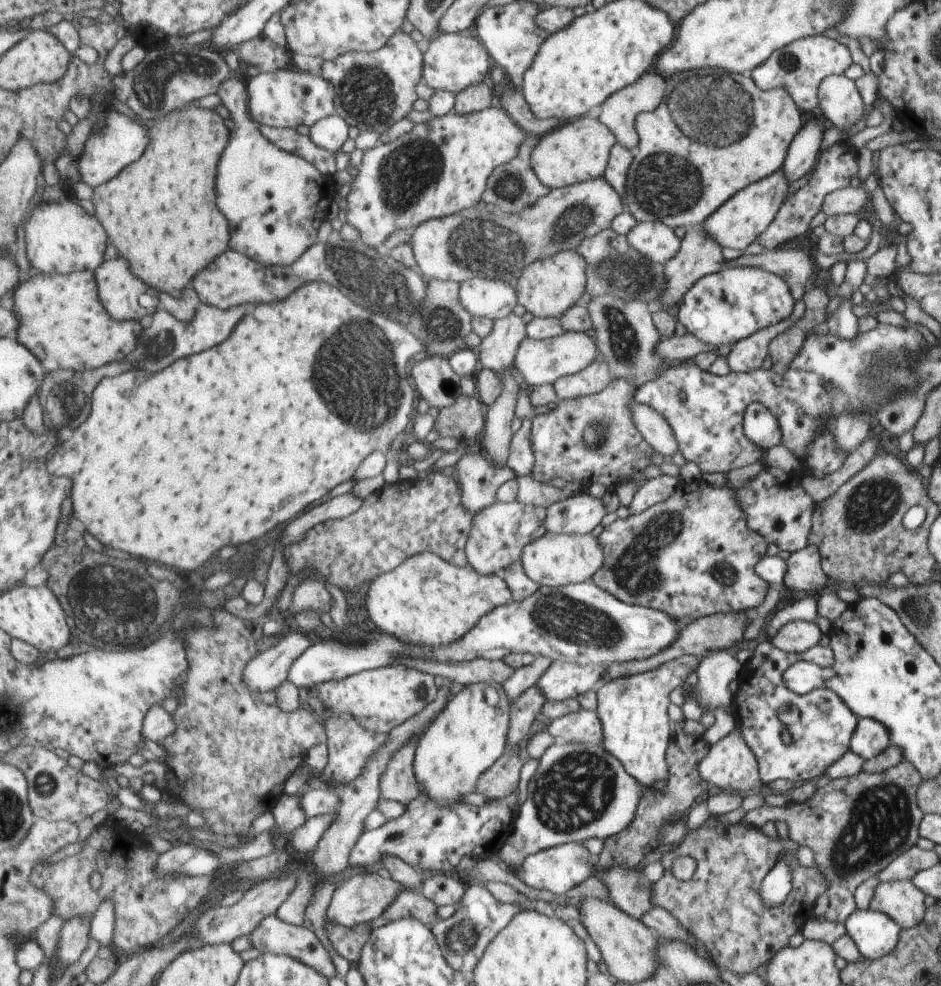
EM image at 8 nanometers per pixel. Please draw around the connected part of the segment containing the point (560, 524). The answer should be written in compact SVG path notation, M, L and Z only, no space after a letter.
M587 491L554 502L547 508L546 527L552 534L588 534L592 532L606 514L602 499L593 497Z

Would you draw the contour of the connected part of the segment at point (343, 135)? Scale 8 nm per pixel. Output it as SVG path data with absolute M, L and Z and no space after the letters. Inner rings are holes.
M340 114L330 115L310 129L314 142L333 153L342 151L344 144L350 140L350 124Z

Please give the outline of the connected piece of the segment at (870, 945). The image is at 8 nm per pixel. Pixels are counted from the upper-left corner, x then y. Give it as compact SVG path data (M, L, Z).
M857 908L845 922L848 936L854 940L861 956L881 959L899 944L902 928L884 912Z

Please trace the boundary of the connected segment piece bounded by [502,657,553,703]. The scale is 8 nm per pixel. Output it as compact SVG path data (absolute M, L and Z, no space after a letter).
M535 657L532 664L517 668L516 672L506 682L502 683L508 700L513 703L520 694L524 693L524 690L536 685L552 663L553 661L550 658Z

